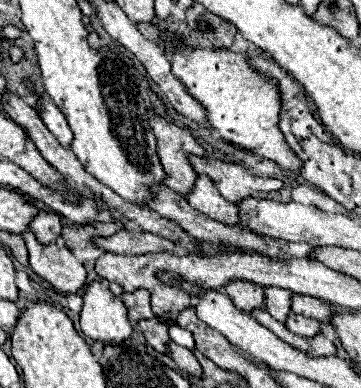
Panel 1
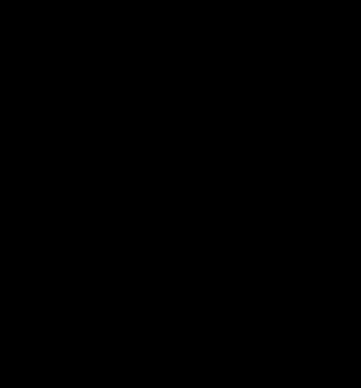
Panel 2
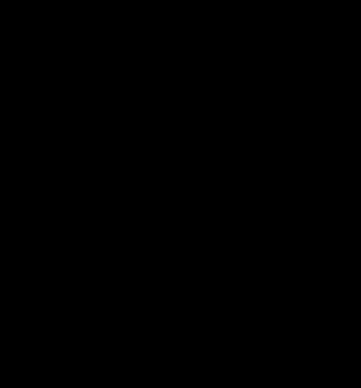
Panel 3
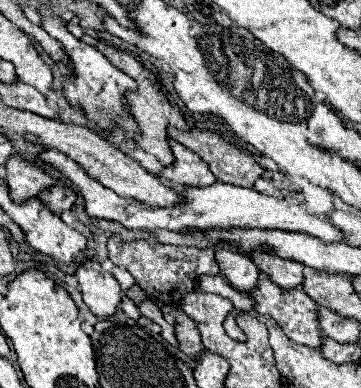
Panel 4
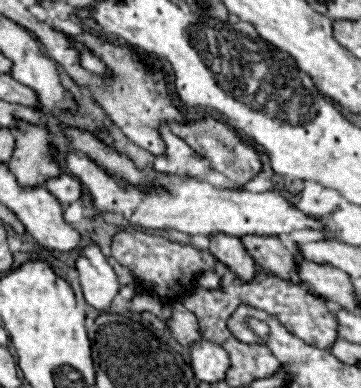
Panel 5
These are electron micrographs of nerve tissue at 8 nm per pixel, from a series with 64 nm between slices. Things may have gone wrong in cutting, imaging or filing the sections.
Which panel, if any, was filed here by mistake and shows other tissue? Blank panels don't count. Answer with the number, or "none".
none

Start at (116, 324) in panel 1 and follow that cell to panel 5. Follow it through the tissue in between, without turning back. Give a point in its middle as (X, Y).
(100, 283)

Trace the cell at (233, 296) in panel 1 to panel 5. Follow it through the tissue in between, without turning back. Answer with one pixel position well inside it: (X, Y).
(228, 250)

